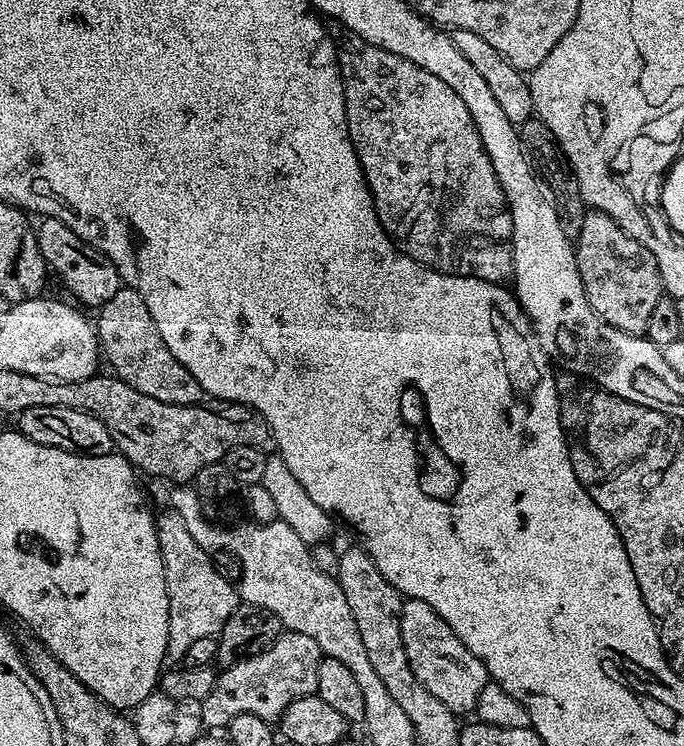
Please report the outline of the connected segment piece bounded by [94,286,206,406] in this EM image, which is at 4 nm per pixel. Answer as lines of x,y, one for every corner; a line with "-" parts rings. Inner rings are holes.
122,286
110,302
98,309
94,323
103,359
112,367
109,369
119,380
134,386
138,394
147,394
158,398
158,402
170,402
174,406
190,406
205,399
206,393
198,386
194,374
190,374
190,370
170,354
166,342
162,342
162,334
158,334
158,326
154,326
154,318
150,318
142,294

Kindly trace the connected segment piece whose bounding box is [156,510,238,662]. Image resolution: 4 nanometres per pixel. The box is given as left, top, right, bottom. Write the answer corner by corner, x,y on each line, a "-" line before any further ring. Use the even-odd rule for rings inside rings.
165,510
156,516
156,533
158,542
162,550
162,566
166,574
166,590
170,598
170,634
168,635
168,654
167,659
172,662
180,662
184,655
195,646
199,640
211,641
219,637
222,626
230,614
234,614
238,603
238,592
232,584
216,569
214,561
208,557
208,548
198,546
194,542
194,537
190,535
190,530
186,530
186,522
182,522
182,514
171,510

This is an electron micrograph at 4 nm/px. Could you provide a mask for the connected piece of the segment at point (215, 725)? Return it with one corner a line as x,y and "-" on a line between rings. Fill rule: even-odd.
281,631
280,637
266,650
247,656
217,675
210,694
199,701
200,720
208,730
227,729
238,714
258,714
269,722
279,721
280,715
298,698
316,695
318,666
322,653
318,642
307,634

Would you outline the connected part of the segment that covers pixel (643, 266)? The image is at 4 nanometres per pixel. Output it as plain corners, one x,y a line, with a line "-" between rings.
595,210
585,211
582,230
574,237
574,247
582,286
593,310
610,326
632,336
647,333
650,314
665,295
654,254
642,242
630,238
614,218

